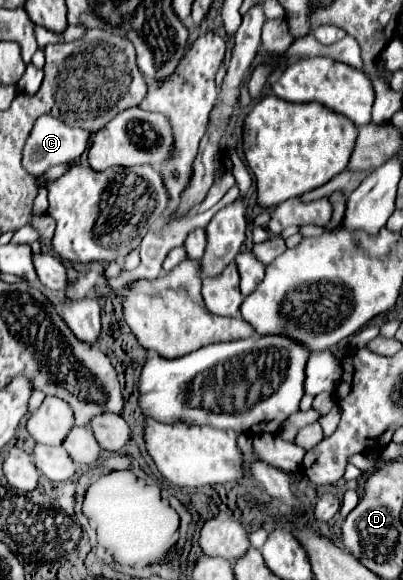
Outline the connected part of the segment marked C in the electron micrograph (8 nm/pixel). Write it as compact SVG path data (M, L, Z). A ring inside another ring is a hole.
M43 115L35 122L33 132L31 132L31 136L25 144L23 166L29 174L41 176L51 166L57 166L57 164L63 164L63 162L75 162L85 152L85 148L89 144L89 136L91 136L91 132L87 132L83 128L67 126L59 118Z

